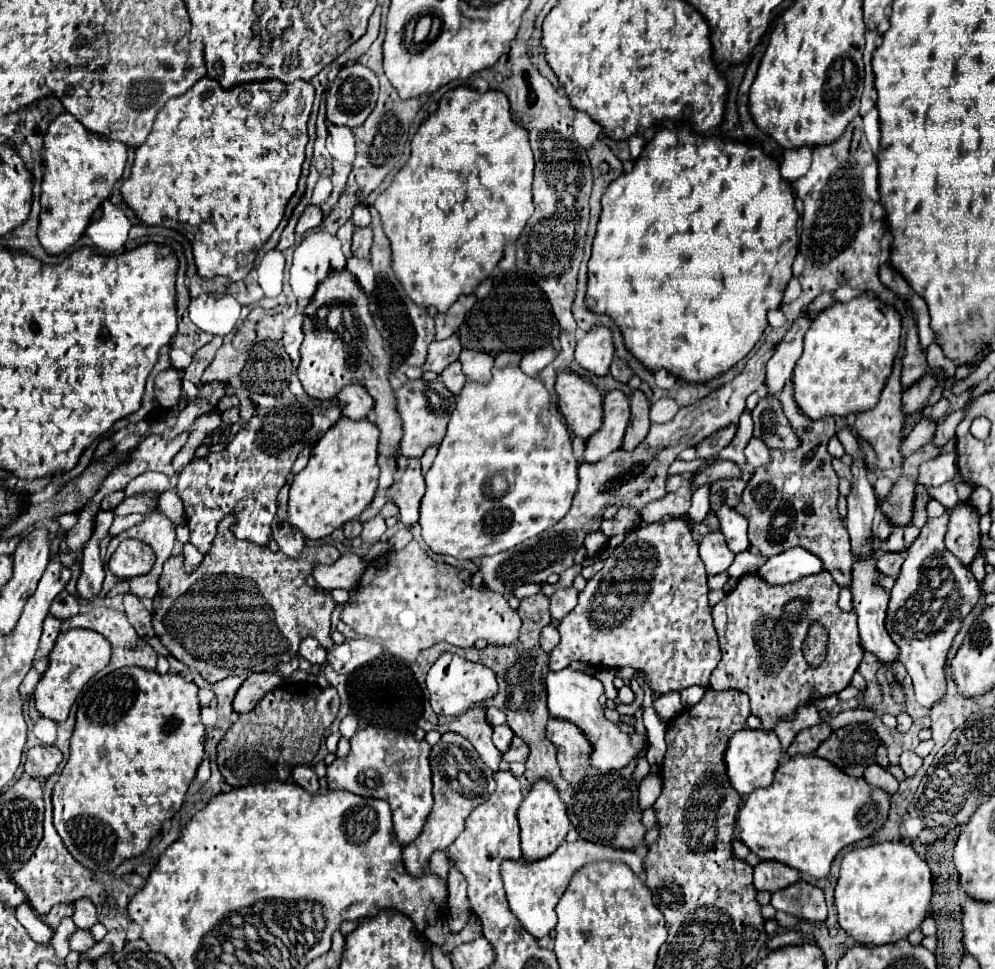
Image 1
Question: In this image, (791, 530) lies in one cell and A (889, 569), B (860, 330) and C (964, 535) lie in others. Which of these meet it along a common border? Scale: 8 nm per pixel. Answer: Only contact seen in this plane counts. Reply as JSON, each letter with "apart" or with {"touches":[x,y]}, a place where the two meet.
{"A":"apart","B":{"touches":[801,410]},"C":"apart"}

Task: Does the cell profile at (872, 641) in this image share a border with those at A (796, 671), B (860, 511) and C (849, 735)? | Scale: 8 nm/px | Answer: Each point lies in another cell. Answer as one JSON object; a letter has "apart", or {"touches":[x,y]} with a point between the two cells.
{"A":{"touches":[858,630]},"B":{"touches":[865,558]},"C":"apart"}

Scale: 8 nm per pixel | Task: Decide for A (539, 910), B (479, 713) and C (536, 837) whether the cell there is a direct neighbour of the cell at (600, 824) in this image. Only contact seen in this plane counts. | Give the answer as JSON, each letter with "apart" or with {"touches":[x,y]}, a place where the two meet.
{"A":{"touches":[605,844]},"B":"apart","C":{"touches":[567,815]}}

